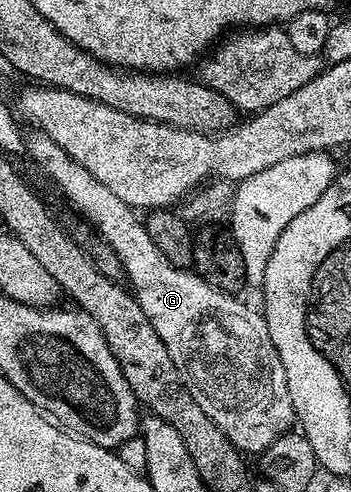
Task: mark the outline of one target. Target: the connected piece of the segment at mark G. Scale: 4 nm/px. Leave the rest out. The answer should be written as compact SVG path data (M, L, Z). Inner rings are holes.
M37 131L25 134L26 157L34 160L42 168L46 177L54 180L54 185L98 228L105 244L118 256L122 264L122 272L129 288L138 301L138 306L148 315L148 323L156 327L156 335L160 335L160 343L168 347L168 355L172 355L172 363L176 363L176 371L184 383L186 390L200 403L204 415L224 431L224 435L243 454L261 455L280 435L291 432L296 418L292 407L292 395L288 395L288 375L284 375L284 363L280 363L280 355L276 355L276 347L272 343L272 335L268 335L268 323L265 316L257 308L249 309L237 296L221 293L213 289L208 282L190 269L175 269L168 259L152 243L143 218L139 216L133 205L124 203L124 199L116 199L96 175L84 171L80 163L62 147L52 143L48 135Z

